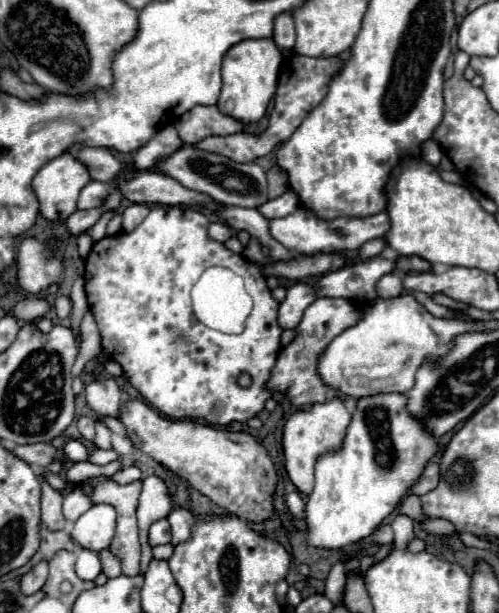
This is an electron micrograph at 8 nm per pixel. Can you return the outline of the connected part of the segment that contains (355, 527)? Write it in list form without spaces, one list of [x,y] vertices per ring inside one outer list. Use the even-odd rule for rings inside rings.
[[[375,394],[357,400],[357,410],[347,426],[345,438],[337,450],[321,454],[315,462],[315,488],[305,504],[305,520],[309,538],[307,542],[317,548],[345,548],[361,538],[367,538],[409,494],[421,470],[439,450],[439,438],[429,434],[409,410],[405,410],[405,394]],[[379,450],[391,450],[391,462],[379,462]]]

